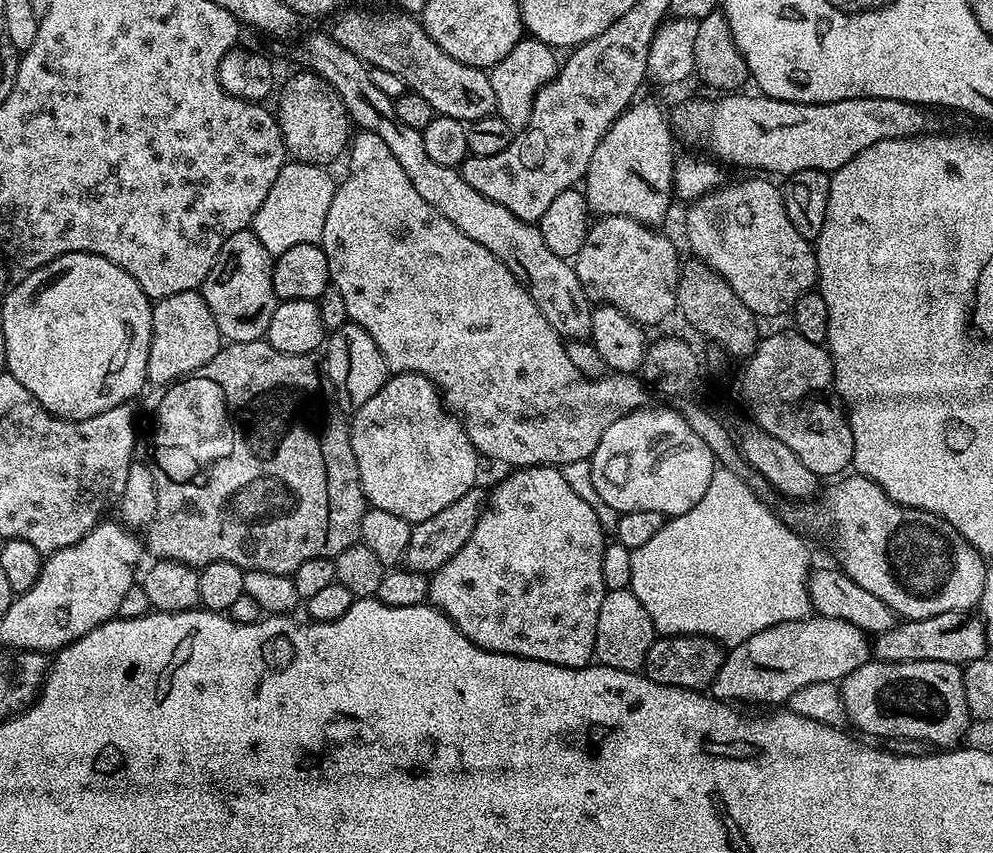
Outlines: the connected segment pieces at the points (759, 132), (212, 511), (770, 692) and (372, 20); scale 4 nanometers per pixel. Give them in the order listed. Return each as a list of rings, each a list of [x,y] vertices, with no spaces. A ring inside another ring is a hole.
[[[724,94],[719,98],[712,98],[716,100],[688,100],[676,113],[671,113],[671,123],[679,135],[681,132],[690,143],[701,144],[705,148],[703,151],[721,165],[753,168],[756,171],[753,173],[771,174],[773,177],[780,176],[779,178],[793,176],[798,170],[822,170],[831,174],[846,166],[850,158],[862,154],[862,150],[874,146],[874,142],[923,136],[933,131],[932,116],[928,113],[931,111],[927,107],[898,102],[894,98],[850,98],[829,104],[799,104],[775,100],[763,94],[744,95]]]
[[[267,339],[237,344],[228,342],[220,347],[214,358],[210,358],[210,362],[206,362],[206,366],[194,370],[190,376],[175,380],[159,393],[158,399],[162,401],[162,406],[154,406],[154,420],[162,420],[166,426],[166,422],[172,418],[172,444],[186,446],[186,452],[194,456],[196,464],[176,466],[172,470],[176,480],[170,480],[170,484],[164,482],[162,496],[158,496],[158,514],[146,529],[146,548],[149,553],[153,552],[153,557],[177,560],[197,570],[210,562],[234,562],[234,566],[245,572],[266,570],[266,574],[291,576],[298,570],[298,566],[302,566],[302,562],[310,562],[310,558],[334,558],[359,541],[366,501],[352,449],[350,424],[336,403],[336,394],[332,391],[321,361],[319,364],[316,359],[315,355],[282,354],[282,350],[274,350]]]
[[[809,614],[803,620],[782,622],[754,634],[745,644],[737,644],[725,655],[722,670],[710,692],[717,700],[757,700],[768,706],[784,706],[795,691],[812,681],[839,682],[858,666],[873,659],[869,633],[850,622]]]
[[[345,7],[331,21],[330,35],[346,50],[373,68],[381,68],[402,78],[408,90],[417,92],[430,102],[437,116],[449,116],[465,122],[486,118],[496,111],[494,86],[490,86],[488,72],[466,66],[458,58],[450,58],[426,34],[423,23],[415,15],[396,12],[367,12],[364,8]]]

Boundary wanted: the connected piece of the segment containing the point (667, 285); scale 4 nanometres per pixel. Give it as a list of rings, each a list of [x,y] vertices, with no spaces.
[[[601,216],[589,227],[586,242],[574,258],[578,282],[597,305],[609,304],[626,314],[635,324],[660,324],[677,311],[676,287],[682,256],[649,225],[625,216]]]

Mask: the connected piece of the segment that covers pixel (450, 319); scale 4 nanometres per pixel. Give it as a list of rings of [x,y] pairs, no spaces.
[[[357,131],[350,140],[348,160],[349,177],[336,186],[336,193],[330,202],[330,210],[326,213],[326,226],[322,226],[322,238],[319,245],[326,254],[331,287],[336,288],[338,294],[342,294],[342,299],[346,301],[346,314],[349,321],[362,326],[362,330],[366,330],[366,334],[374,338],[374,346],[382,350],[382,358],[388,364],[389,373],[417,372],[432,381],[442,393],[442,399],[448,411],[460,421],[460,425],[466,430],[470,442],[481,457],[489,456],[492,460],[513,464],[511,467],[516,470],[537,466],[563,466],[583,460],[591,461],[598,442],[602,442],[602,434],[606,434],[609,426],[614,426],[618,418],[636,412],[649,403],[648,385],[636,374],[609,374],[601,380],[591,380],[578,374],[574,362],[570,362],[570,357],[566,355],[565,341],[554,330],[554,326],[550,326],[550,322],[542,318],[542,310],[534,306],[534,298],[530,298],[530,294],[518,282],[518,278],[510,274],[510,270],[506,270],[506,266],[502,266],[502,262],[498,262],[498,258],[494,258],[494,254],[490,254],[486,246],[474,242],[474,238],[466,238],[466,234],[462,234],[462,230],[458,230],[454,222],[442,218],[442,214],[438,214],[438,210],[434,210],[434,206],[430,206],[430,202],[426,202],[426,198],[422,198],[418,190],[414,190],[410,178],[406,178],[406,170],[402,170],[398,158],[390,154],[386,142],[382,142],[378,134]]]

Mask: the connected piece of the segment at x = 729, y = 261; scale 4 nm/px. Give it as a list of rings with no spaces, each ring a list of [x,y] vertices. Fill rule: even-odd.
[[[752,178],[756,180],[736,180],[725,182],[705,196],[700,196],[687,205],[688,217],[684,220],[684,232],[688,235],[688,244],[692,247],[691,255],[697,260],[706,262],[726,282],[730,282],[730,290],[750,306],[750,310],[758,318],[764,316],[780,316],[791,313],[802,294],[813,291],[817,287],[816,250],[815,247],[794,230],[794,222],[786,214],[784,193],[779,187],[771,184],[768,178]]]

